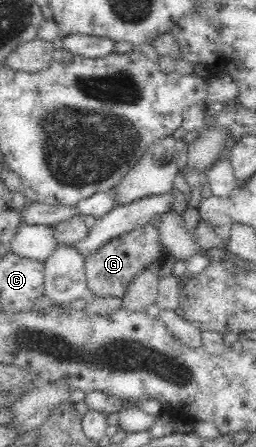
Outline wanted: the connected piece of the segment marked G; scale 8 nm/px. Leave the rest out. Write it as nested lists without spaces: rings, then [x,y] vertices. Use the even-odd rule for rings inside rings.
[[[150,223],[112,238],[84,258],[88,292],[120,298],[130,280],[140,272],[140,269],[152,261],[158,262],[164,256],[164,250],[158,229]]]

